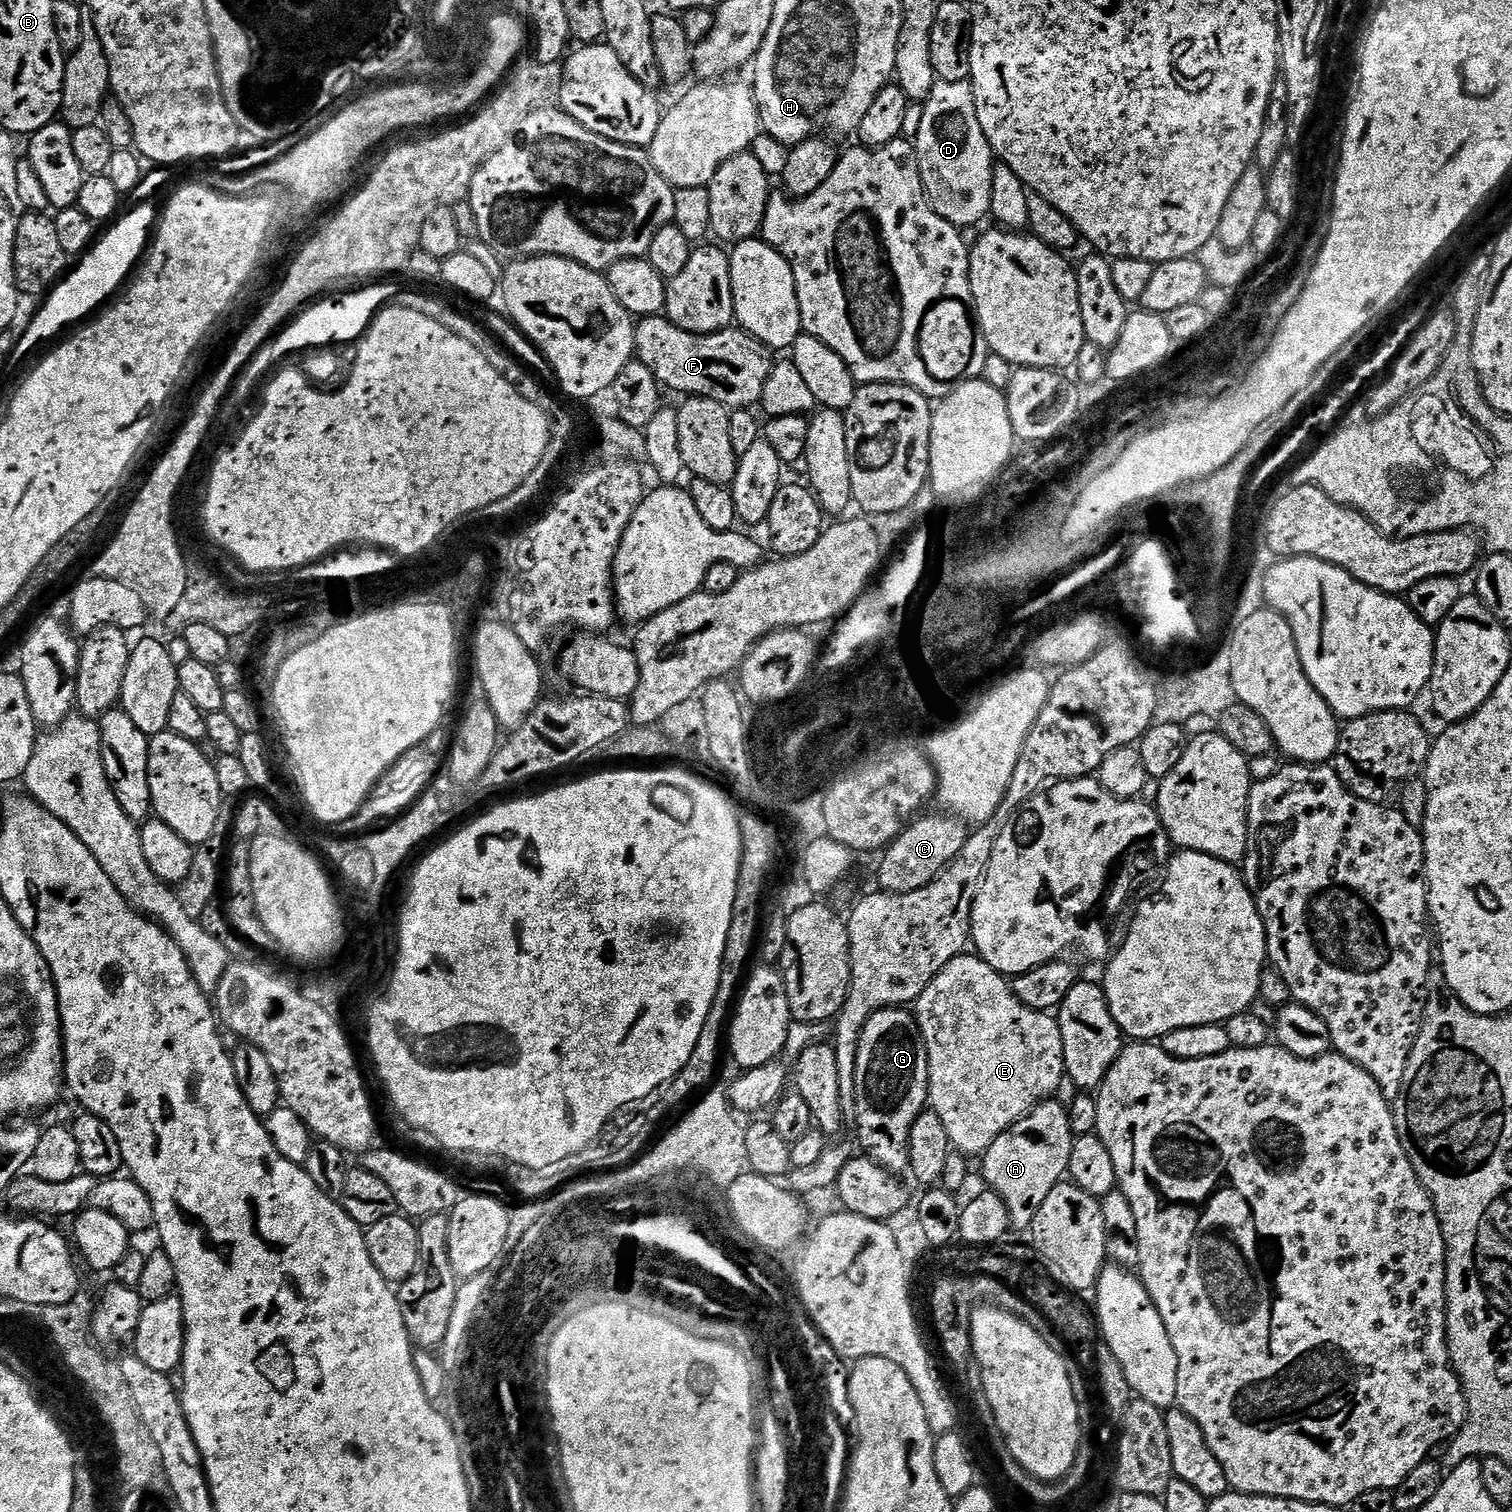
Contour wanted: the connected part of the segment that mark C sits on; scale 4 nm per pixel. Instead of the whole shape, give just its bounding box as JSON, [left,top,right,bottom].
[880,815,970,895]

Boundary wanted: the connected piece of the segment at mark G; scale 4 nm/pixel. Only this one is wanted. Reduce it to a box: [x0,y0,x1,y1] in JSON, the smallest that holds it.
[858,1007,930,1174]

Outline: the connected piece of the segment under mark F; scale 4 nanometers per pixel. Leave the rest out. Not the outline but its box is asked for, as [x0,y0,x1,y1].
[636,314,774,410]

